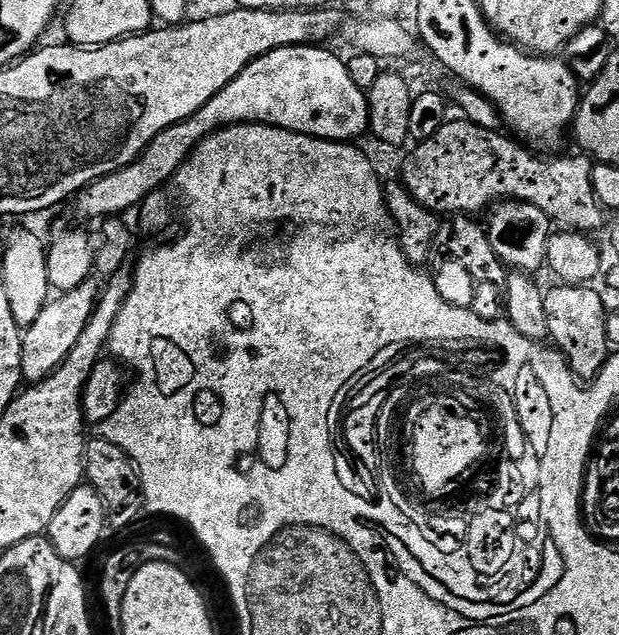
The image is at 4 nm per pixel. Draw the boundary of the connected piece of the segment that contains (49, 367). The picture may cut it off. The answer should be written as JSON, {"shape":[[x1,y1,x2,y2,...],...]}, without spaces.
{"shape":[[90,279,79,287,66,289,60,295,48,300,35,321,23,329,21,334,21,376,26,382,36,383,42,381,55,372,71,355,71,347,79,343,79,335,87,327,97,306,99,285,96,280]]}

